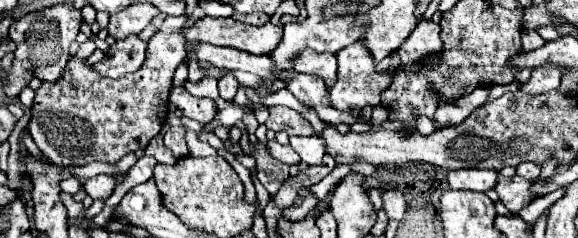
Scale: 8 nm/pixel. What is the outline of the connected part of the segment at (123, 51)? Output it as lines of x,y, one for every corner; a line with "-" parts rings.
138,36
116,40
104,60
94,64
94,70
108,78
118,78
136,72
146,60
146,46
148,44

